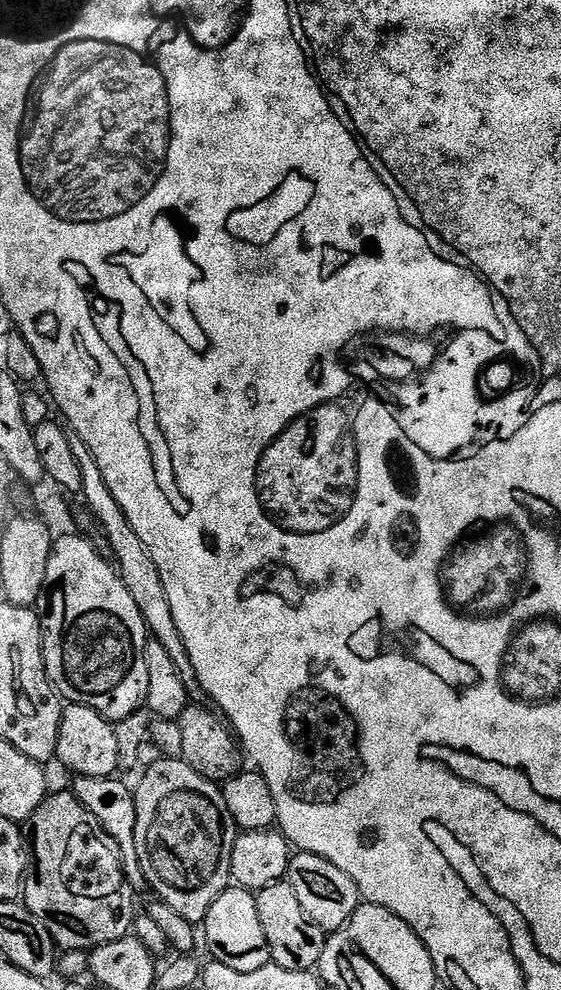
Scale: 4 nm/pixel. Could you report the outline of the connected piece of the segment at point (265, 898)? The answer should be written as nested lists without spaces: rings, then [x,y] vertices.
[[[271,884],[269,888],[259,889],[255,897],[258,918],[262,922],[262,930],[266,930],[268,949],[272,952],[271,963],[295,972],[312,972],[324,953],[326,933],[309,918],[306,910],[302,910],[302,902],[298,902],[298,894],[294,894],[291,884]]]

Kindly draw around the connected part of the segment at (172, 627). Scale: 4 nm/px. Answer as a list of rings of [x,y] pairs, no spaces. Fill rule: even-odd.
[[[70,435],[70,450],[74,450],[78,470],[82,470],[82,490],[79,495],[88,503],[87,511],[99,524],[103,539],[105,541],[108,539],[108,544],[112,547],[111,559],[121,578],[124,579],[126,590],[130,590],[130,598],[138,602],[138,610],[142,614],[144,625],[148,628],[149,637],[162,642],[162,646],[166,646],[166,654],[170,654],[170,662],[174,662],[174,670],[178,670],[178,678],[182,678],[189,697],[196,702],[203,701],[205,699],[204,689],[200,687],[196,671],[190,662],[186,642],[182,642],[178,622],[174,622],[174,614],[170,610],[170,602],[166,598],[164,583],[154,558],[148,553],[148,548],[142,542],[142,538],[134,534],[134,526],[130,526],[122,506],[114,502],[114,494],[110,494],[110,486],[106,486],[106,478],[102,478],[102,470],[98,470],[98,462],[94,462],[94,454],[90,454],[86,442],[82,442],[82,438]]]

